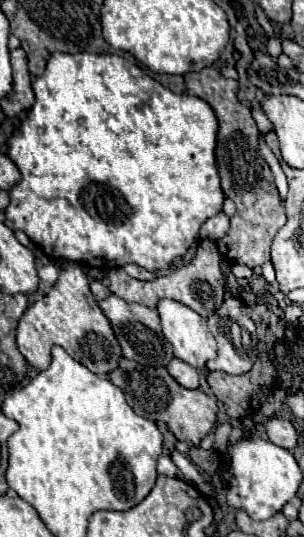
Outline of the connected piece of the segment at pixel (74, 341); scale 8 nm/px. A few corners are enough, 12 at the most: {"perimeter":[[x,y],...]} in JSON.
{"perimeter":[[78,266],[18,322],[36,370],[62,346],[104,376],[122,352]]}

